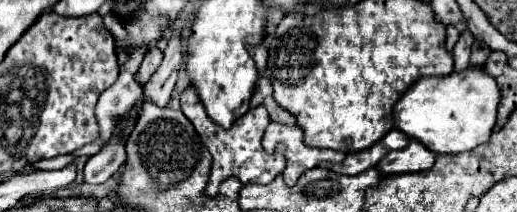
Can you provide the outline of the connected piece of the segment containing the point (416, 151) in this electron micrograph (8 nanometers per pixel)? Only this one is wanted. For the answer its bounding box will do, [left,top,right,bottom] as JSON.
[377,139,437,177]

